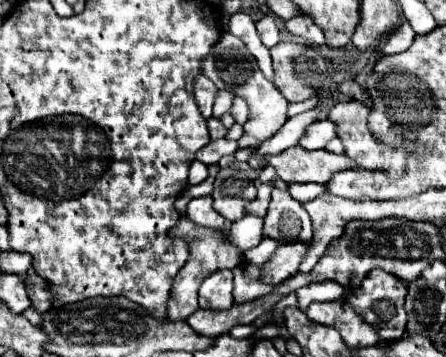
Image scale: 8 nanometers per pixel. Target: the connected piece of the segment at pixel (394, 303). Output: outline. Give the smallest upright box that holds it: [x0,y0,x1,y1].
[346,269,406,341]

